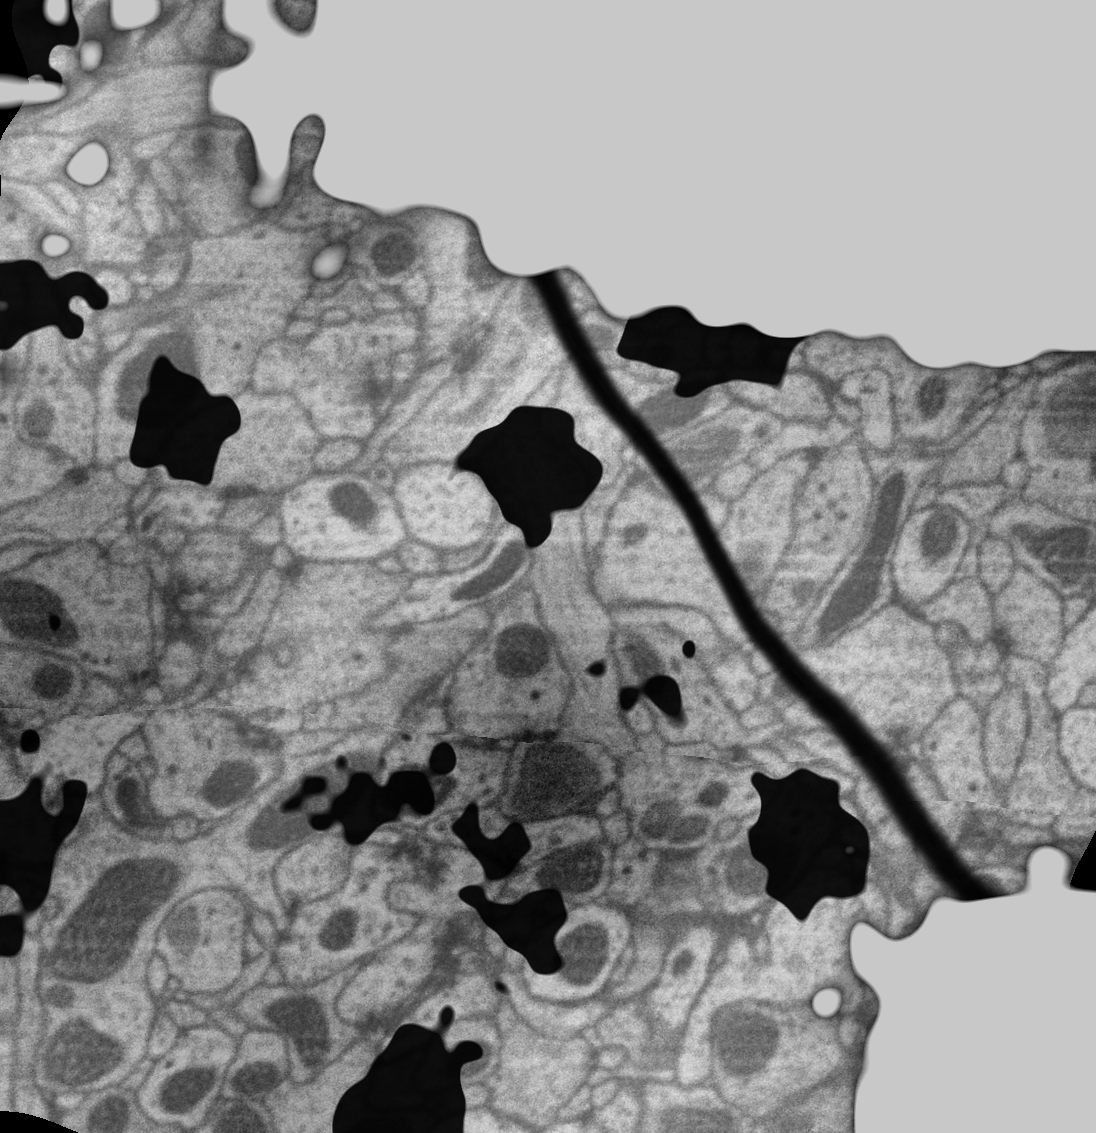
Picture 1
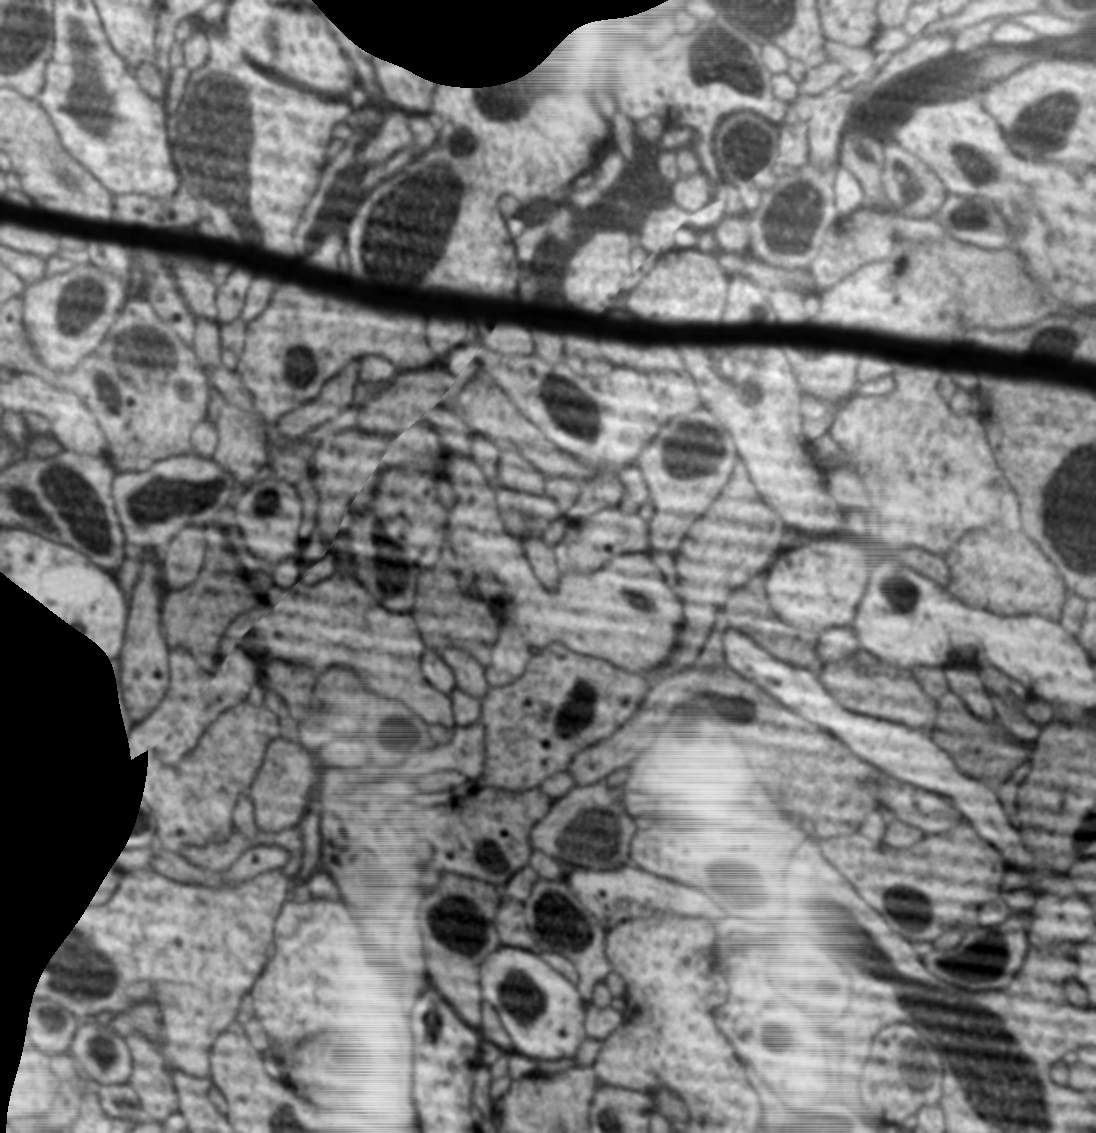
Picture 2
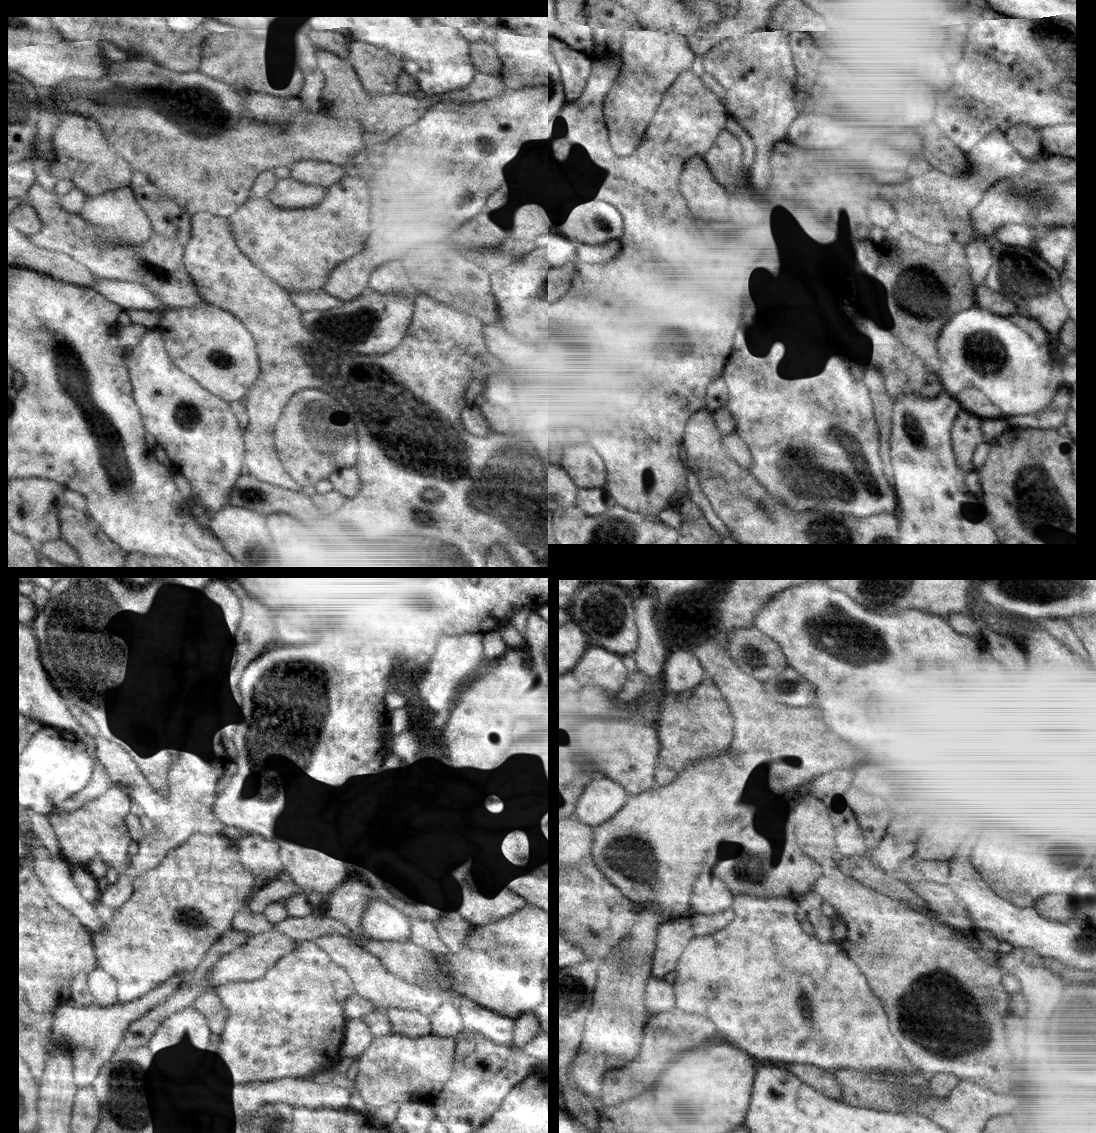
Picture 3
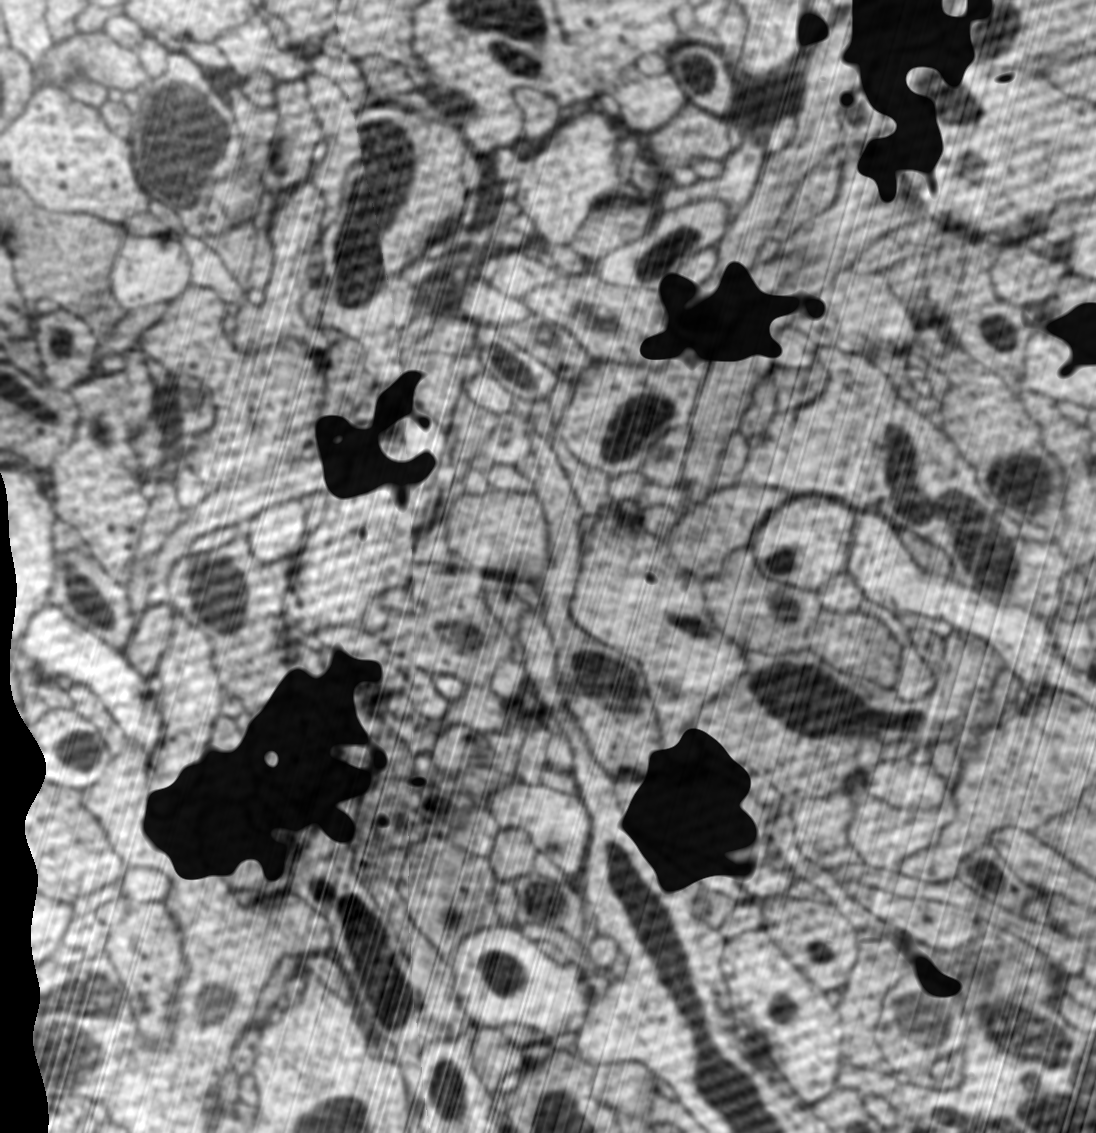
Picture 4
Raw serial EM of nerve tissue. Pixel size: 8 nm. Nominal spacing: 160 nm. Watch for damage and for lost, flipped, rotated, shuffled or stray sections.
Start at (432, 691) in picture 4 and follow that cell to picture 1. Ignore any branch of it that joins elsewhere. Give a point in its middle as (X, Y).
(885, 678)

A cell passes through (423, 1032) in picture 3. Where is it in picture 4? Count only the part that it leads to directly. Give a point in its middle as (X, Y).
(501, 478)

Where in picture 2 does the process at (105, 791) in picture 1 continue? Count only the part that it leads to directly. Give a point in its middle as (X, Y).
(989, 958)

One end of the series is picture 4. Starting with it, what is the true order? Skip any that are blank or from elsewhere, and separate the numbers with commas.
4, 3, 2, 1

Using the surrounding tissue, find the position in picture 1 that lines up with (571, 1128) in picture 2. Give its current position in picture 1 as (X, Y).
(516, 1064)

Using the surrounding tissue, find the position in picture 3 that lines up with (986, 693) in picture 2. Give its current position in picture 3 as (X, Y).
(360, 57)

